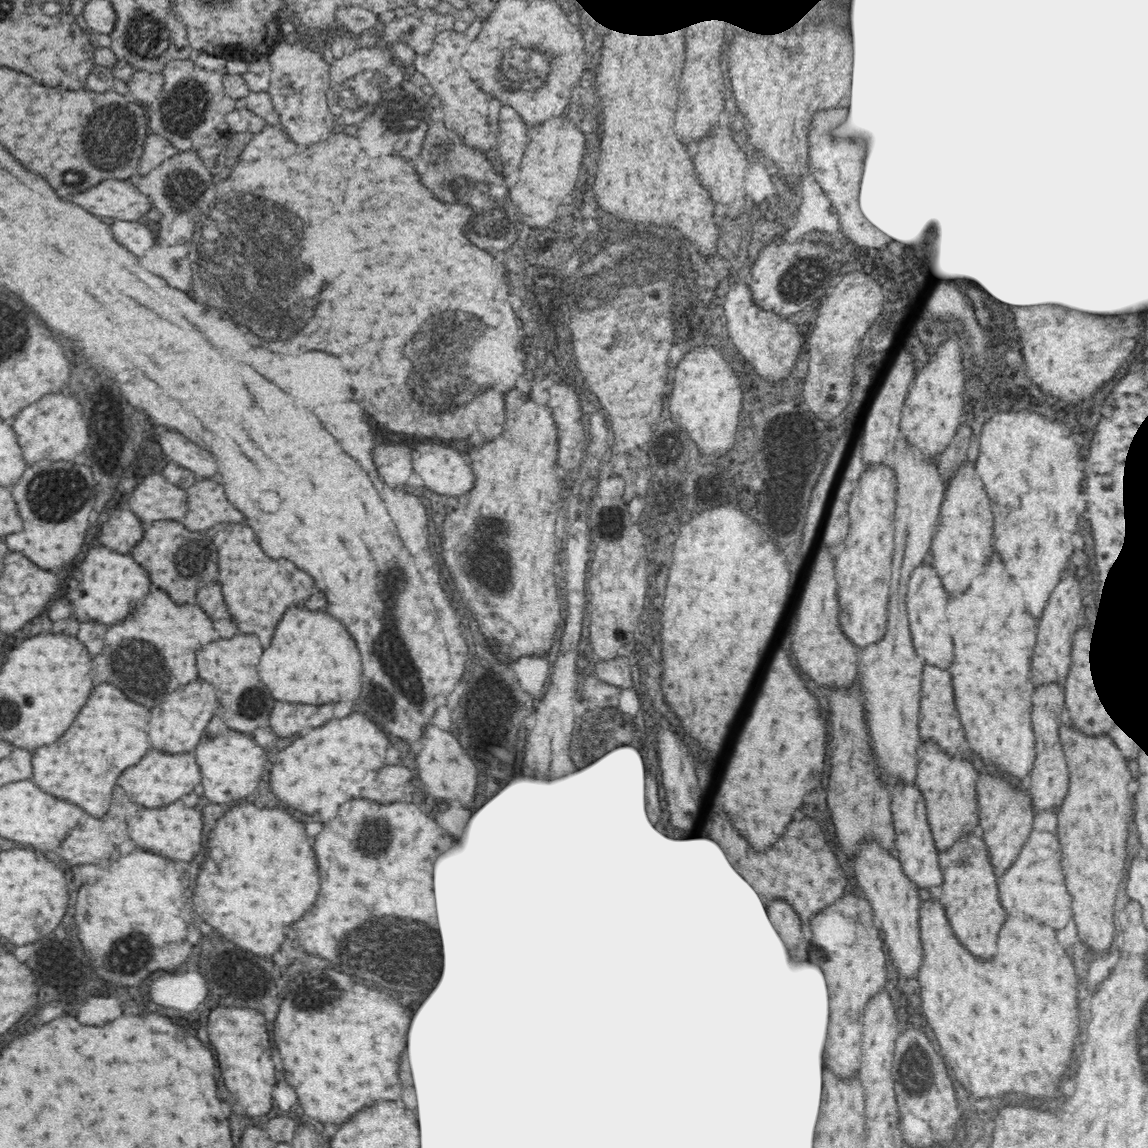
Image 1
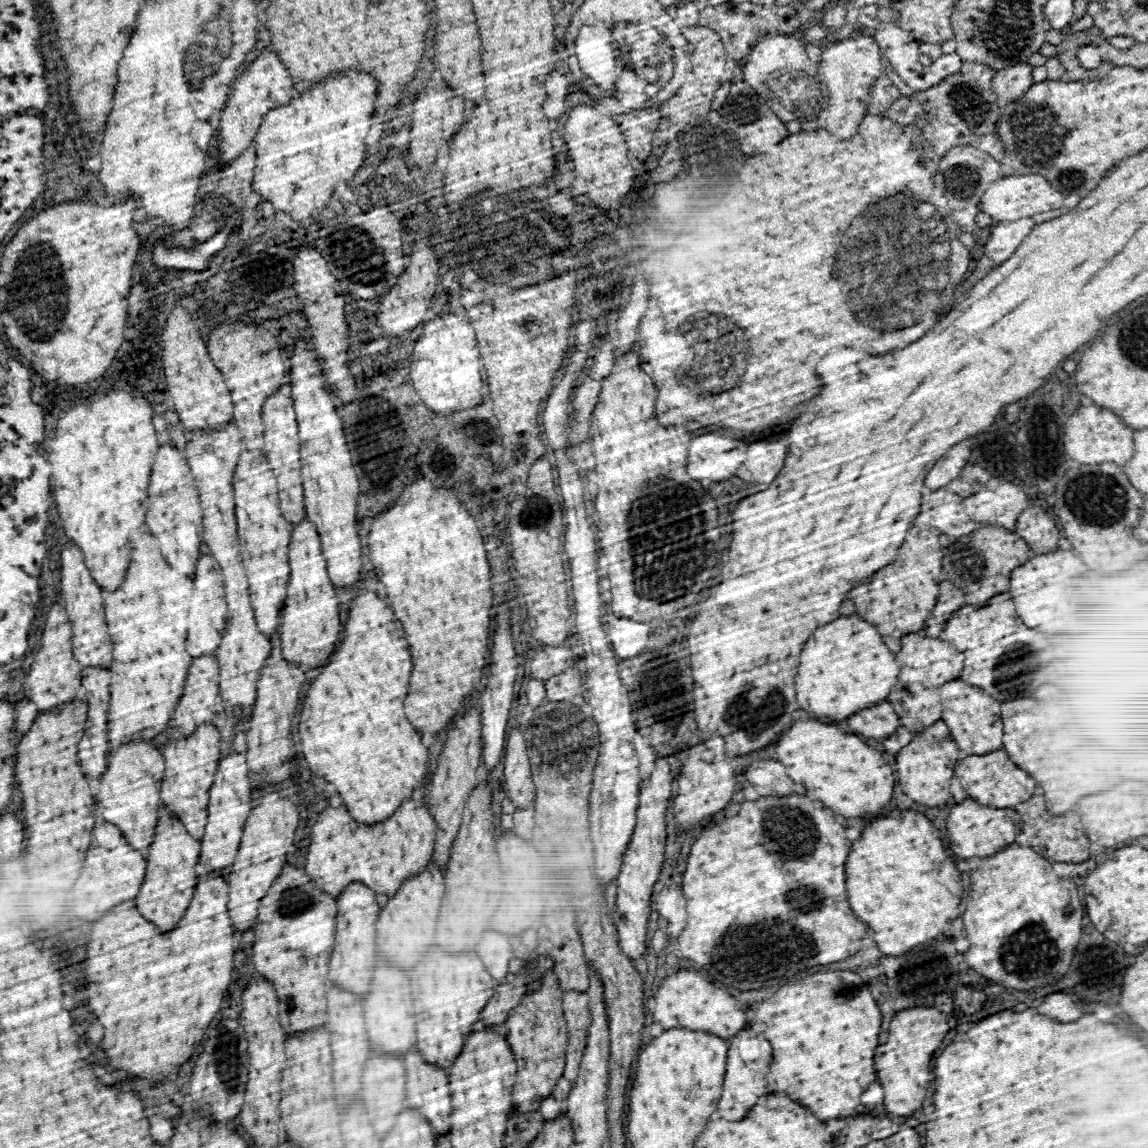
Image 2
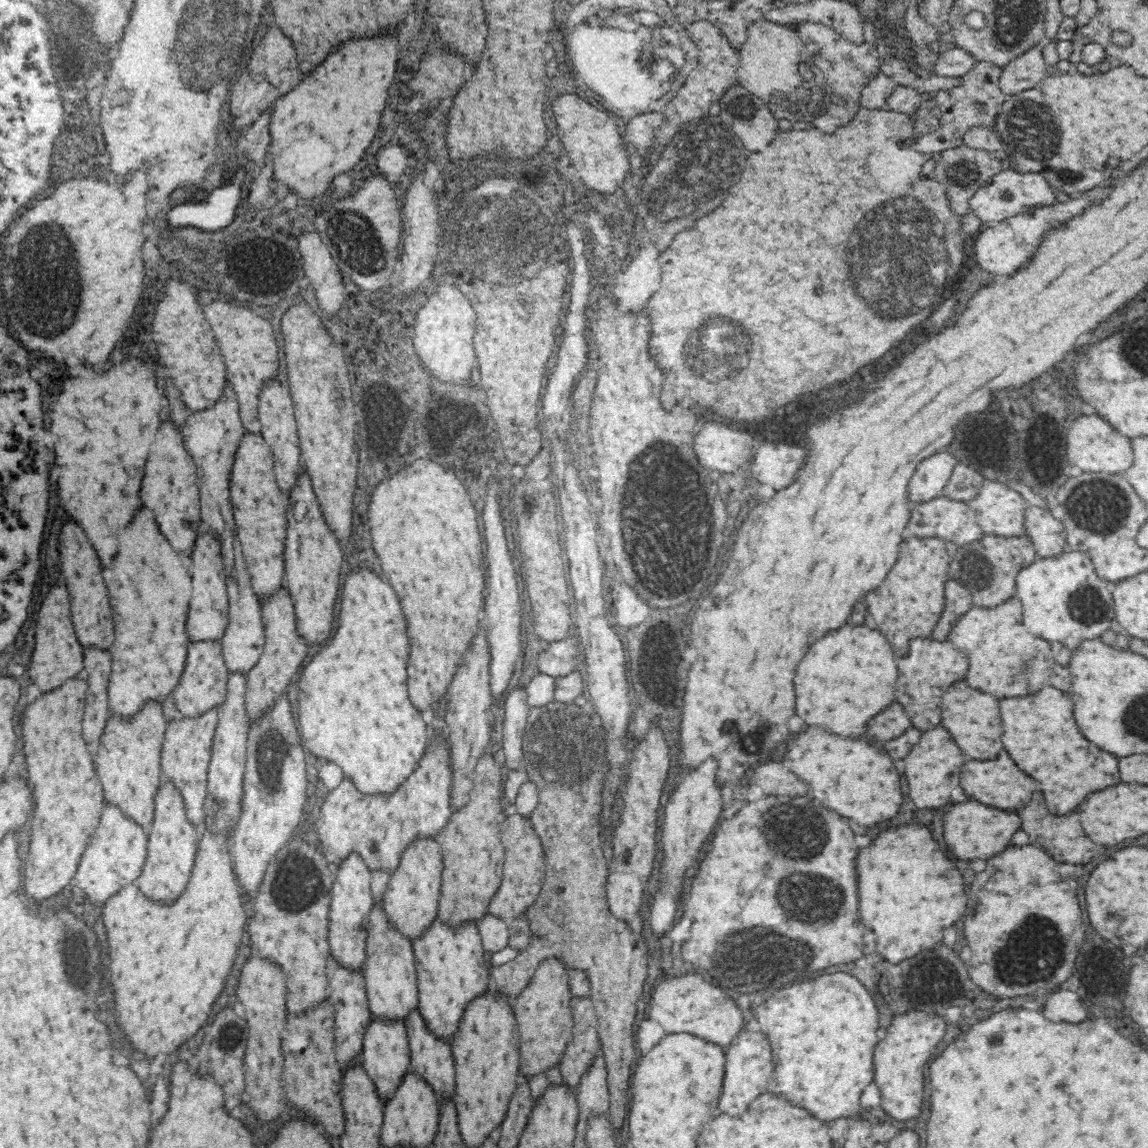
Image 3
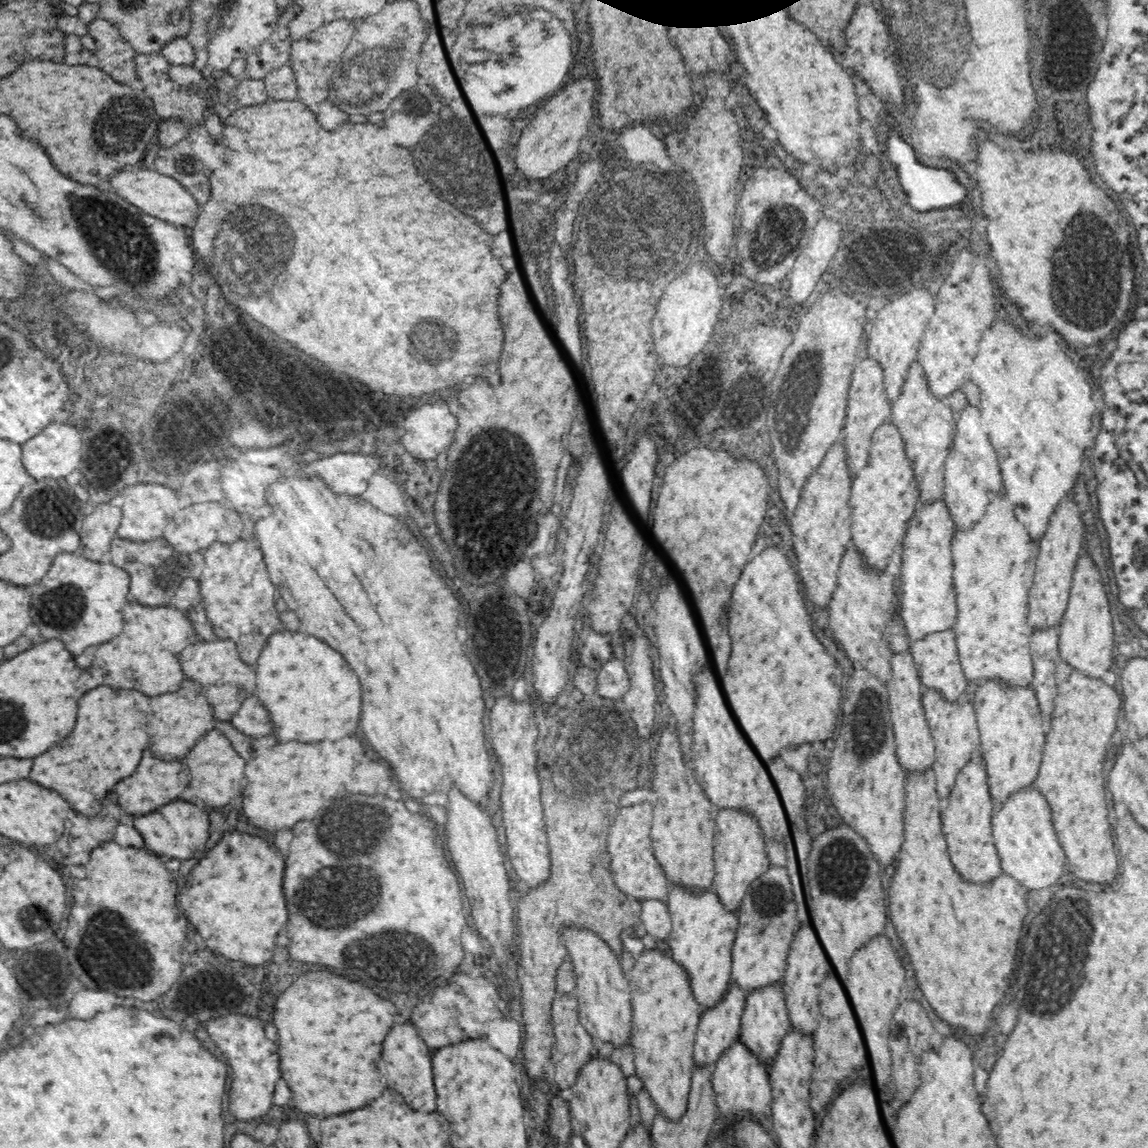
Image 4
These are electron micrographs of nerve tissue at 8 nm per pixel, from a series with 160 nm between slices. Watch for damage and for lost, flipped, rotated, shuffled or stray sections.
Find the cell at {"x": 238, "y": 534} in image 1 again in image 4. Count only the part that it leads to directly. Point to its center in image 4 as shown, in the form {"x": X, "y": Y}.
{"x": 238, "y": 598}

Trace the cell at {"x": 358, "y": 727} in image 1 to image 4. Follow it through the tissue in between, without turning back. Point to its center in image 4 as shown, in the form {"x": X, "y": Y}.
{"x": 291, "y": 783}

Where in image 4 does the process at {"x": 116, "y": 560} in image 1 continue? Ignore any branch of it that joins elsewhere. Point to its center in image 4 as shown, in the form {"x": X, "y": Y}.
{"x": 76, "y": 600}

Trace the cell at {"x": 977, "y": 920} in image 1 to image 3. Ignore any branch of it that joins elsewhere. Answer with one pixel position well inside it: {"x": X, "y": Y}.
{"x": 173, "y": 842}

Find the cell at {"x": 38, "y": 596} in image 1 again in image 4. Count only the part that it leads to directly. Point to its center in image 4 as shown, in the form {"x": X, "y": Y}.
{"x": 2, "y": 612}

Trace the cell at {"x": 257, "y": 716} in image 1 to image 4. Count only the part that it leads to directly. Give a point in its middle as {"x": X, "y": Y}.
{"x": 226, "y": 681}

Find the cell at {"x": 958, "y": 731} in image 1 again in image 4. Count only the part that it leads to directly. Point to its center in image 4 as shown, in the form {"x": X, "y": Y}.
{"x": 936, "y": 659}

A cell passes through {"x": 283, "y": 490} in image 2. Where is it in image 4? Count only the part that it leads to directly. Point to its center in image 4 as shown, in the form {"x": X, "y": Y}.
{"x": 868, "y": 406}

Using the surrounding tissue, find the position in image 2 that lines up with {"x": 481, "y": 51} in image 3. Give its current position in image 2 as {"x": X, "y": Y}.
{"x": 481, "y": 51}

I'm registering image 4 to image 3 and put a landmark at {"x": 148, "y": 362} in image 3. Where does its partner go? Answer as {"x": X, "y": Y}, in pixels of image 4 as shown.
{"x": 995, "y": 364}

